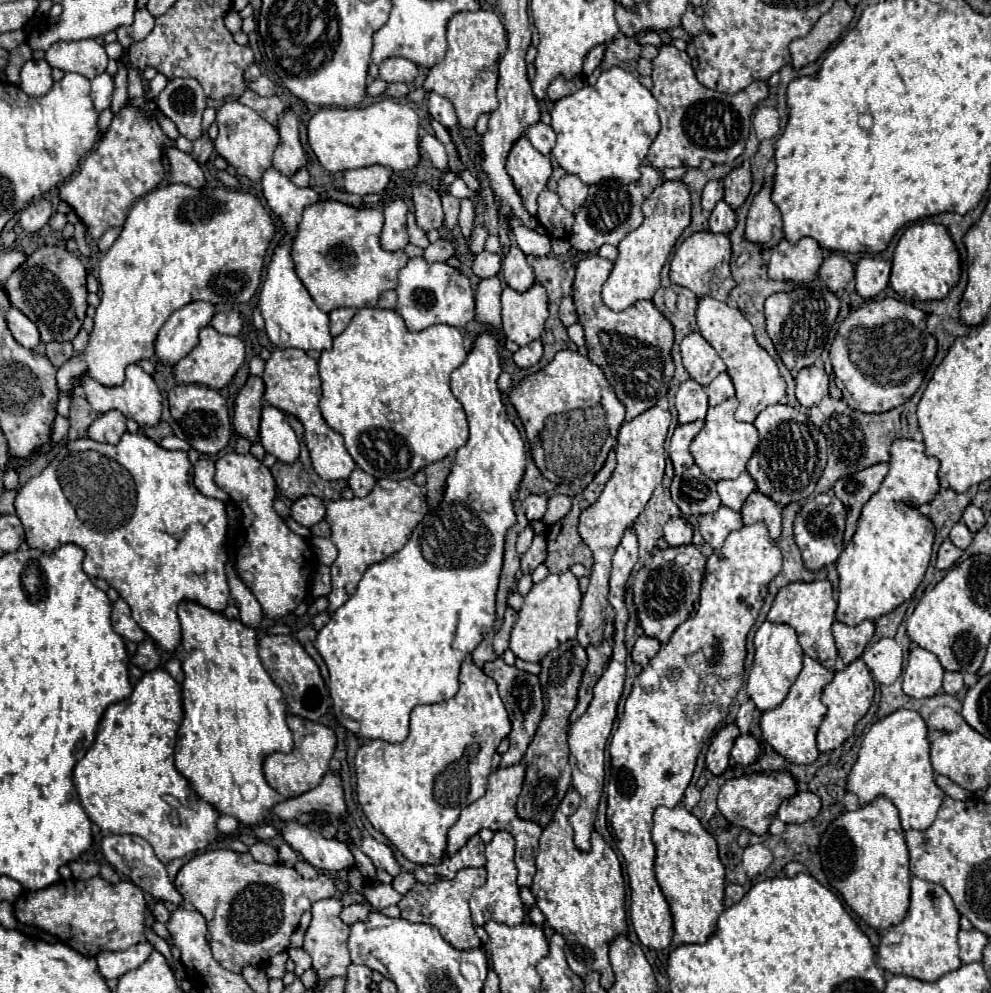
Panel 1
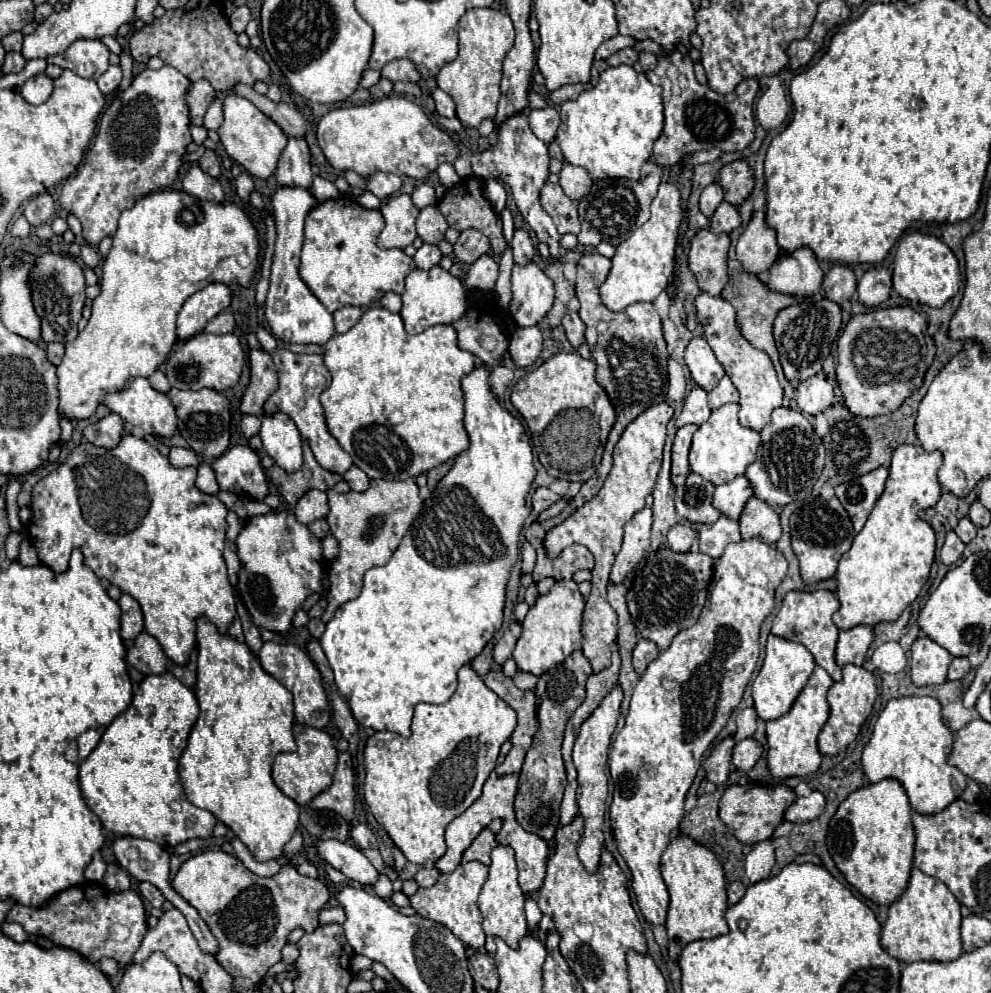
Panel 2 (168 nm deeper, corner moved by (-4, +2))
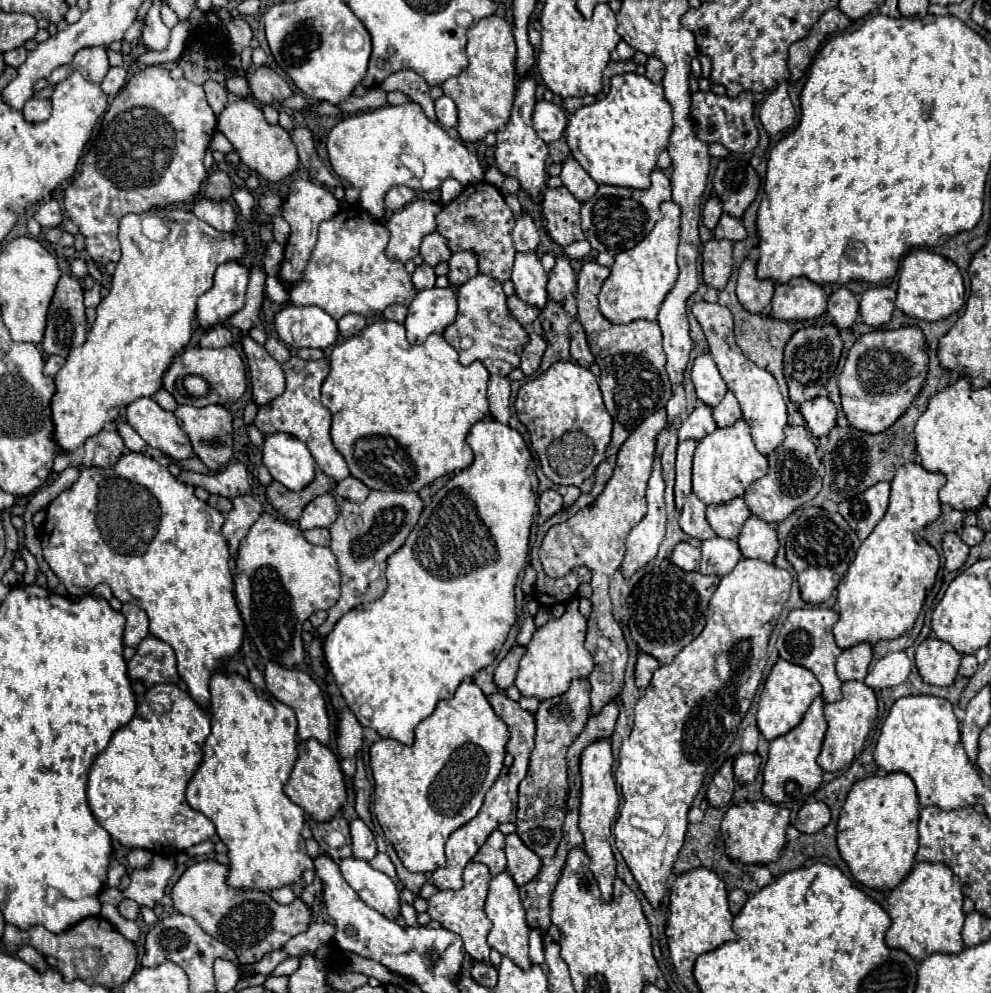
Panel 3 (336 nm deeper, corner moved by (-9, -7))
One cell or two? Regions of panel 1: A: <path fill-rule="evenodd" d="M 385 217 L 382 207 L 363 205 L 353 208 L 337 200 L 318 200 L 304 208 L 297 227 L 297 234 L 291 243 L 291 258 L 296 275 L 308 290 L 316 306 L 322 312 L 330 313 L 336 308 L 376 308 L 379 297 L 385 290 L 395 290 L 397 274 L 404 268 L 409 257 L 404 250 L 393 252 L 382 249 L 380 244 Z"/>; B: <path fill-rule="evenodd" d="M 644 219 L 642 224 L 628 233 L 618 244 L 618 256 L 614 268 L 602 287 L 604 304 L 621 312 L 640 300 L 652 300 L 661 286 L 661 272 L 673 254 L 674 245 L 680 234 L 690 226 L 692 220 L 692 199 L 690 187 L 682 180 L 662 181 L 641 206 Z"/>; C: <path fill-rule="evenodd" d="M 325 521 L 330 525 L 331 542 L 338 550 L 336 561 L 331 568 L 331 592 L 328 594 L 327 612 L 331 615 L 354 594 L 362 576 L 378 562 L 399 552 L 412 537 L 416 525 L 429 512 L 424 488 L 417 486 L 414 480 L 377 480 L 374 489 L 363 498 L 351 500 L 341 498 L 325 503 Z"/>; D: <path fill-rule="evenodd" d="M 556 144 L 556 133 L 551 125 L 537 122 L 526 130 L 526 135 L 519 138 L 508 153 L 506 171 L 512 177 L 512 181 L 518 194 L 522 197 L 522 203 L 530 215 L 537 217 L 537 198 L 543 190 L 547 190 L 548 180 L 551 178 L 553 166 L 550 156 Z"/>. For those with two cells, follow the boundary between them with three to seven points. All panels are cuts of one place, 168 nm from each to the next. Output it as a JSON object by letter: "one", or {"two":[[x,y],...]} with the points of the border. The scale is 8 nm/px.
{"A":"one","B":"one","C":"one","D":{"two":[[525,135],[535,149],[549,157]]}}

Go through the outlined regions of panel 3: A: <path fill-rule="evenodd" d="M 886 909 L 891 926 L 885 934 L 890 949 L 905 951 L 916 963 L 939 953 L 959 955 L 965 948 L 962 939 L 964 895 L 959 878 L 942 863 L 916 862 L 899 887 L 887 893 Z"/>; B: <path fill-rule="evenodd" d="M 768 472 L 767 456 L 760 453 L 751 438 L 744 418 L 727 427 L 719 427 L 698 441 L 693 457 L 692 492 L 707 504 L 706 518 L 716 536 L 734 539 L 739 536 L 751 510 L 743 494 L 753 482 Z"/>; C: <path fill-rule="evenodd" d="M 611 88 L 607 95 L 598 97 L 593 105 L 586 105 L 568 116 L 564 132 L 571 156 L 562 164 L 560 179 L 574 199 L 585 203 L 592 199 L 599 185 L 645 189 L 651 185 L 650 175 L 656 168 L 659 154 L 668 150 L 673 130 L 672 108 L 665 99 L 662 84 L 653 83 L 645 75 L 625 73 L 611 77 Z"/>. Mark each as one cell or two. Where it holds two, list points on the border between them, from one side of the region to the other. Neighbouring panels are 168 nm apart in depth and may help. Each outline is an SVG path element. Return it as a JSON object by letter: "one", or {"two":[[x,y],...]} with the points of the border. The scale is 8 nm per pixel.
{"A":"one","B":{"two":[[741,496],[738,495],[726,502],[710,504],[708,506]]},"C":{"two":[[571,156],[584,170],[598,185]]}}

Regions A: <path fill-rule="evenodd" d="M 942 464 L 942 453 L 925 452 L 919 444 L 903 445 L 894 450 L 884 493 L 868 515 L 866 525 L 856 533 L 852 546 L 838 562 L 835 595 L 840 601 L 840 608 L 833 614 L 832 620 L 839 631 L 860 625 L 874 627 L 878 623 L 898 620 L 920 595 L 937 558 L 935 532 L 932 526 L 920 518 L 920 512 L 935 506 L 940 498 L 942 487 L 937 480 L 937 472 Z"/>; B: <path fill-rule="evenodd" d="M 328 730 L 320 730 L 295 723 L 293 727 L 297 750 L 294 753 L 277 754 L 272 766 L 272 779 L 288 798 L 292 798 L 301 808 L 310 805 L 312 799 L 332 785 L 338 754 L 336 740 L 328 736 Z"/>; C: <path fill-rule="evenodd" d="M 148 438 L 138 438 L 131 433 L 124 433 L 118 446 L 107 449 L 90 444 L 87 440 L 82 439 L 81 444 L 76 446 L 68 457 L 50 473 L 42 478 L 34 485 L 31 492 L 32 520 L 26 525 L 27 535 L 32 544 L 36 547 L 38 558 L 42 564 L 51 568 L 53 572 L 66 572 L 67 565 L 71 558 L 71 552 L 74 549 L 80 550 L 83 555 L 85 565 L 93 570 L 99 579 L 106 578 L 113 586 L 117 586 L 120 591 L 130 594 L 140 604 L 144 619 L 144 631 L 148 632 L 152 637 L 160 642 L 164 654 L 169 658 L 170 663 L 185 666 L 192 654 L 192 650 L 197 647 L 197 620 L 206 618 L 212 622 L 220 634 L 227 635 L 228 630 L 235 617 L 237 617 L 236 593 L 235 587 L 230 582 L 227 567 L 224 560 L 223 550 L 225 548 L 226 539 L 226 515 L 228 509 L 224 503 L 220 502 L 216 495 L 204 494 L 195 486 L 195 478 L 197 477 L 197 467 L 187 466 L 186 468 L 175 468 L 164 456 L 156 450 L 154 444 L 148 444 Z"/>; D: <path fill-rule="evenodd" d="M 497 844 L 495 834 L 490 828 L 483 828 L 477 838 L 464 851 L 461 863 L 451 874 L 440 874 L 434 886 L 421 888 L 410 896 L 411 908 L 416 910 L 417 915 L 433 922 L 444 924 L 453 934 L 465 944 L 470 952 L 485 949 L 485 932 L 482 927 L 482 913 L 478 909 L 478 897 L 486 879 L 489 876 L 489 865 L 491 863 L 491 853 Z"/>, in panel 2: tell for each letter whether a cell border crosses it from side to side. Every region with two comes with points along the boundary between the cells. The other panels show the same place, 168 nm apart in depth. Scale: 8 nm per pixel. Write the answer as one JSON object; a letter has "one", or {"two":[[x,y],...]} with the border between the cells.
{"A":"one","B":"one","C":"one","D":{"two":[[461,863],[475,859],[488,867]]}}

